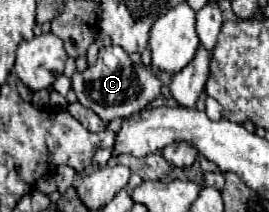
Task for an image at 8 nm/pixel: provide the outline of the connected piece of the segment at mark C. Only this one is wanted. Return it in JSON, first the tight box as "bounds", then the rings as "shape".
{"bounds":[72,47,160,121],"shape":[[[102,47],[94,67],[88,67],[84,73],[74,73],[72,89],[76,91],[78,101],[92,109],[102,121],[112,121],[116,117],[130,117],[144,109],[152,99],[160,95],[160,81],[150,67],[134,65],[126,51],[120,47]]]}

